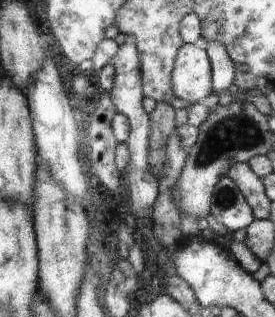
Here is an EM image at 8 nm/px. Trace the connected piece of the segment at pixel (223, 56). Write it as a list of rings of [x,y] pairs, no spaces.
[[[208,39],[203,42],[204,47],[211,55],[214,67],[214,87],[219,95],[228,91],[232,85],[236,84],[237,67],[228,47],[222,41],[212,41]]]

